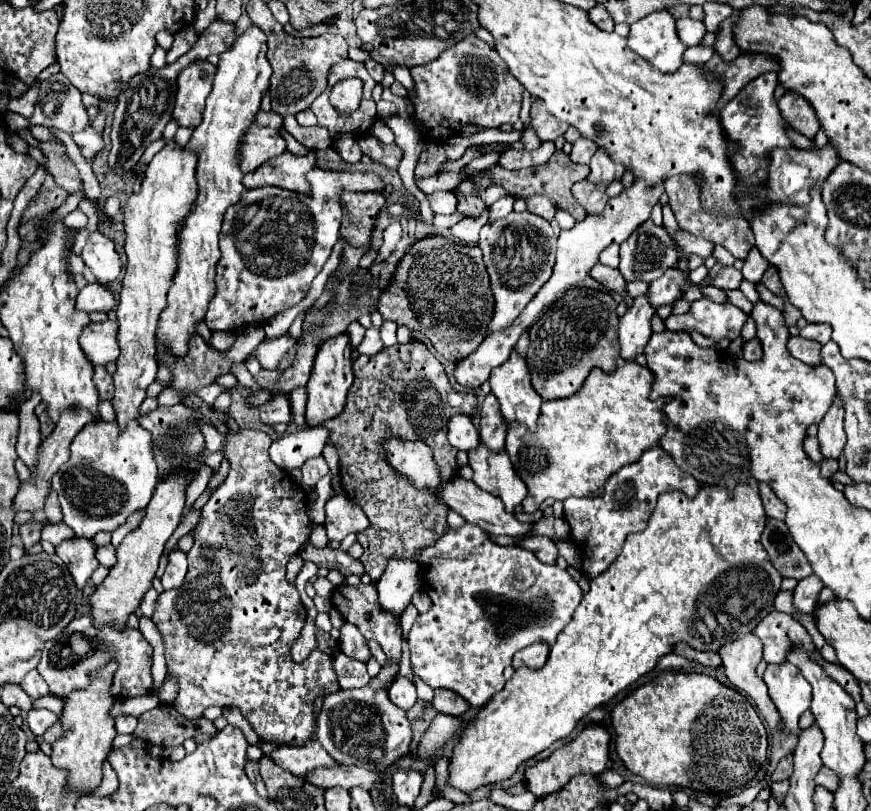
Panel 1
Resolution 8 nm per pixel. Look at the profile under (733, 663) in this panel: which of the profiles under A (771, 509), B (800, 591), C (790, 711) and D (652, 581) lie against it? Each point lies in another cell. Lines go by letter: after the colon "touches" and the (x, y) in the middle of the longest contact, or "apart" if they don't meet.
A: apart
B: apart
C: touches (777, 709)
D: touches (733, 640)

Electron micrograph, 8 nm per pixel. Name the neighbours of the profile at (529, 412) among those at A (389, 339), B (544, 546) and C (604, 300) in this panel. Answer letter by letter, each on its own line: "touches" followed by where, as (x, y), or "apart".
A: apart
B: apart
C: touches (536, 392)

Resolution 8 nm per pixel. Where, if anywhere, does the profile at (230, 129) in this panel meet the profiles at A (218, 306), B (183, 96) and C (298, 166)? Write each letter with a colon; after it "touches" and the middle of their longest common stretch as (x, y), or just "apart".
A: touches (220, 252)
B: touches (207, 97)
C: touches (242, 183)

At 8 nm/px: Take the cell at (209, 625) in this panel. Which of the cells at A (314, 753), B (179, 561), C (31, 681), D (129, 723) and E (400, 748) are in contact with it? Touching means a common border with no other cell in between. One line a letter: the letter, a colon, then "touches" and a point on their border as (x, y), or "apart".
A: touches (296, 745)
B: touches (184, 577)
C: apart
D: apart
E: touches (331, 693)

